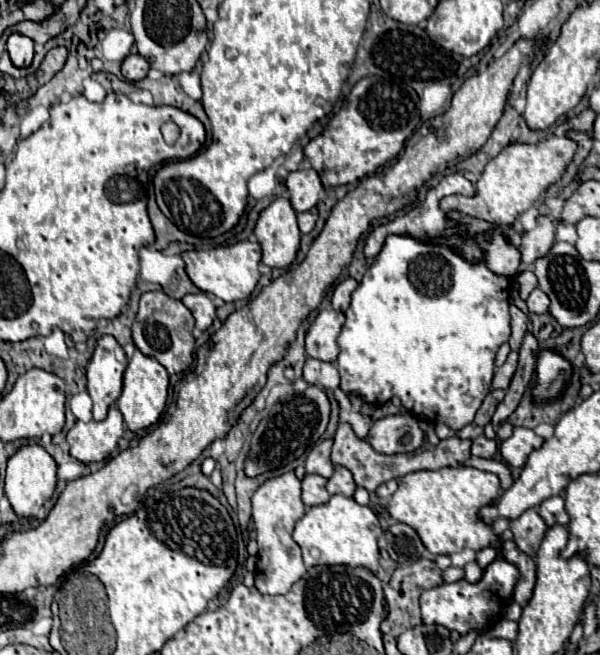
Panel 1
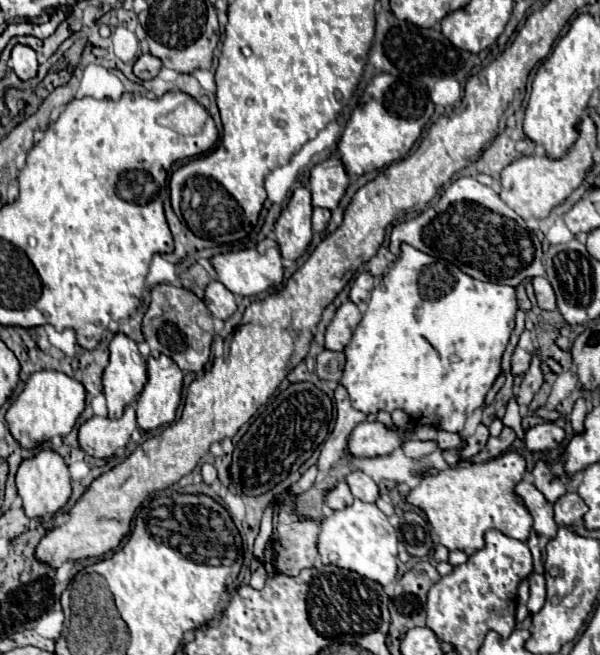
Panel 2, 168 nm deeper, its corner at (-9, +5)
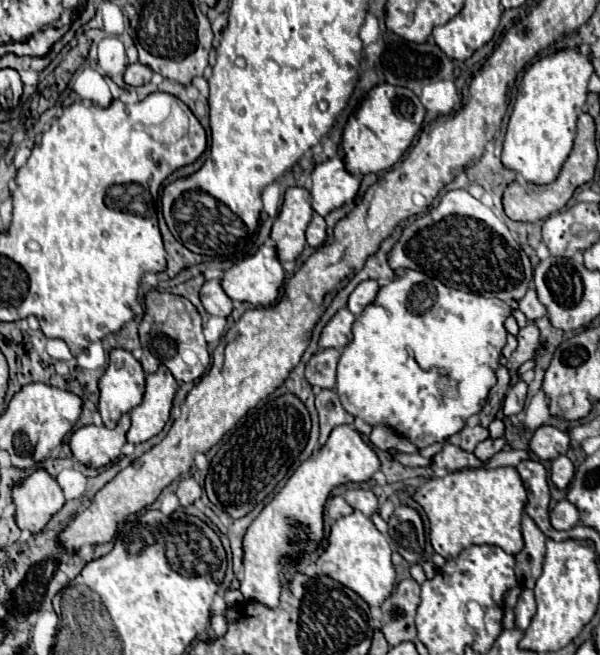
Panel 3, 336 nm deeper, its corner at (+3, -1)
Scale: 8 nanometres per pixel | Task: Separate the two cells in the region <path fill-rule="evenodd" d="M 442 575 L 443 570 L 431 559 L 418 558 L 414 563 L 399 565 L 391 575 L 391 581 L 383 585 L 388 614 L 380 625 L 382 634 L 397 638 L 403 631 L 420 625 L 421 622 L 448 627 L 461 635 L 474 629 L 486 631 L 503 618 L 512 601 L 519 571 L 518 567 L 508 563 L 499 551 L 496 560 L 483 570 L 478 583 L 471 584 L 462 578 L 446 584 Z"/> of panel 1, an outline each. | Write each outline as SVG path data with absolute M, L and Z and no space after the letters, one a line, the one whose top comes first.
M498 552L496 560L482 572L478 583L468 583L464 578L439 587L433 587L420 595L422 622L448 627L451 631L467 634L474 629L484 630L503 618L507 606L512 601L513 588L519 577L518 567L508 563Z
M418 558L414 563L399 565L391 575L391 581L383 585L388 614L380 625L382 634L392 635L397 638L410 627L420 625L422 622L420 595L428 589L446 584L442 575L443 570L441 571L435 560L431 559Z

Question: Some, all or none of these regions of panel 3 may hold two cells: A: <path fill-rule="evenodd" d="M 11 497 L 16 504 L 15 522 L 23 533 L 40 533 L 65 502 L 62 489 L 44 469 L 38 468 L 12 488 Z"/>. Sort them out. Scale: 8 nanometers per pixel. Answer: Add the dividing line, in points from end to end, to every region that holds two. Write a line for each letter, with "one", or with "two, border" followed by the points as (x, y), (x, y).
A: one

